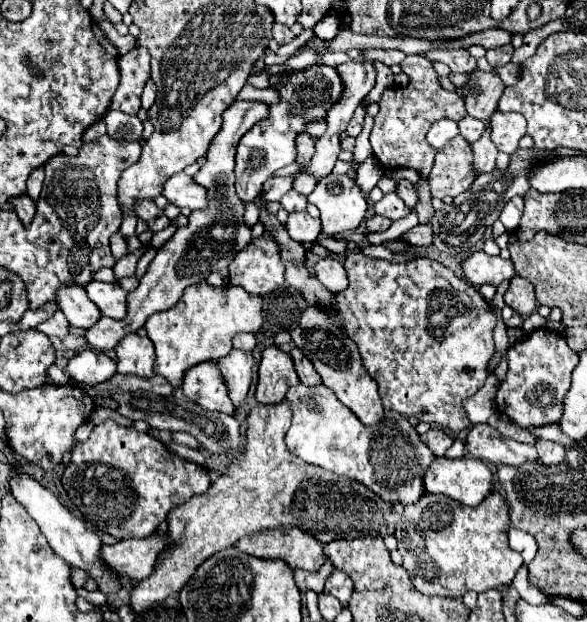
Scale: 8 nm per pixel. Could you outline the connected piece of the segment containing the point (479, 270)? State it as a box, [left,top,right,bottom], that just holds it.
[463,251,517,287]

